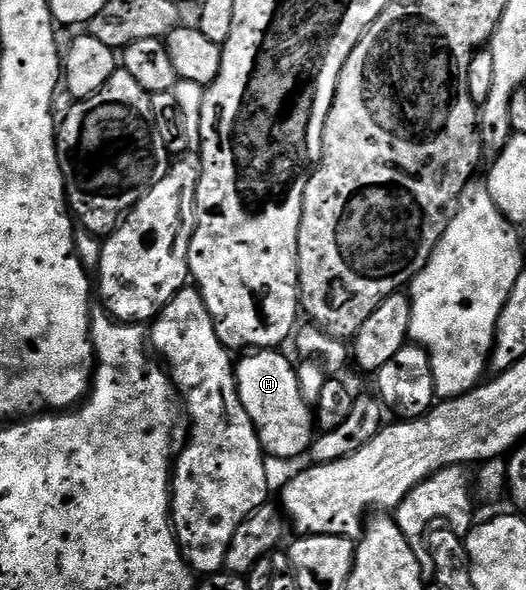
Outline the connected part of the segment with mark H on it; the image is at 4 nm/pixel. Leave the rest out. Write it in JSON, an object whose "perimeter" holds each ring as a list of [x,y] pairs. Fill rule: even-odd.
{"perimeter":[[[258,349],[243,354],[236,363],[238,396],[267,456],[294,459],[297,455],[305,456],[309,452],[310,445],[316,438],[316,420],[311,404],[306,403],[300,393],[295,364],[290,364],[282,353],[278,349]]]}

